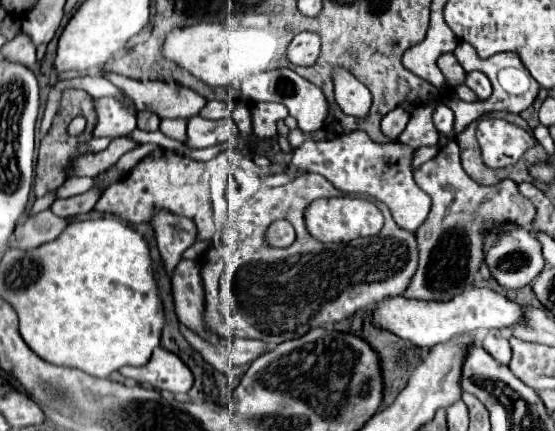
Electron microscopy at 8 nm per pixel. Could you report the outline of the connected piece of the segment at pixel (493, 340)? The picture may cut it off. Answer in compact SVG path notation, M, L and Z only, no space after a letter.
M489 330L485 340L483 340L483 348L499 362L499 364L507 364L511 360L511 348L507 338L501 334L501 330Z

